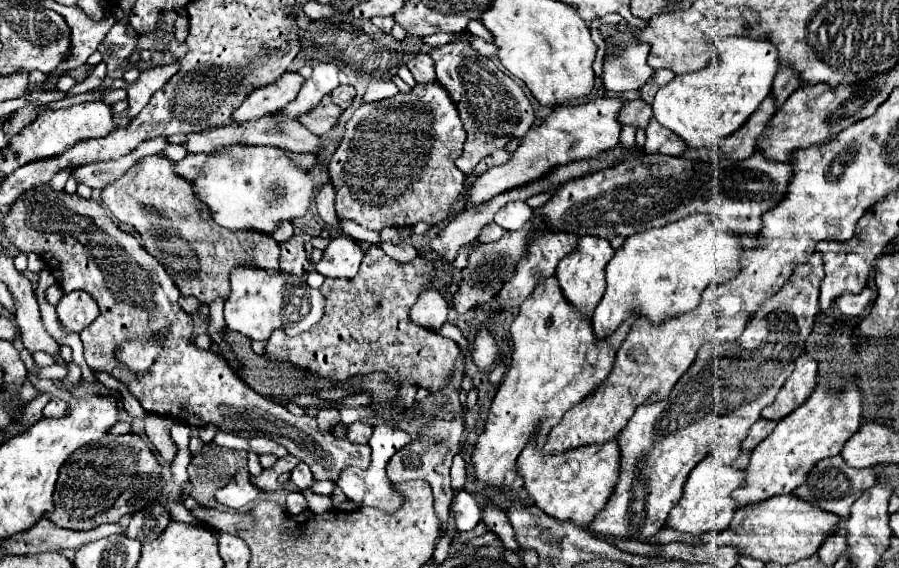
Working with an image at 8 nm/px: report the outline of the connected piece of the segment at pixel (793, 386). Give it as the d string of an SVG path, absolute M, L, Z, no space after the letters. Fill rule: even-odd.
M802 354L796 360L796 368L792 376L780 388L776 400L768 408L762 410L762 418L782 420L792 410L796 410L812 394L816 386L816 376L818 376L816 360L812 360L810 354Z

